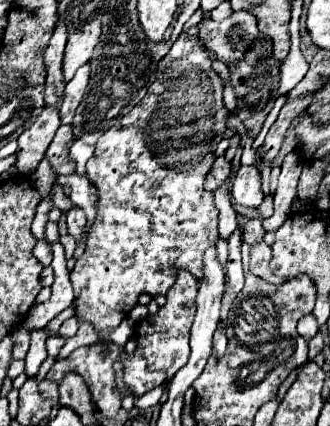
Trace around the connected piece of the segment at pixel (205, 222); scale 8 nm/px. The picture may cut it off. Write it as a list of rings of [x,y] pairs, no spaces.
[[[192,26],[188,30],[184,30],[178,40],[172,44],[170,52],[158,62],[158,72],[156,72],[156,80],[154,84],[150,84],[146,96],[140,100],[138,106],[134,106],[126,116],[120,116],[120,118],[114,118],[112,120],[112,126],[98,138],[96,142],[96,150],[92,154],[92,158],[88,160],[86,164],[86,176],[88,180],[96,186],[98,190],[98,214],[96,214],[96,222],[90,230],[90,236],[88,236],[88,242],[86,242],[86,250],[84,254],[76,260],[76,266],[74,270],[70,272],[70,278],[72,278],[72,284],[74,284],[74,294],[76,294],[76,316],[80,320],[86,320],[94,326],[94,332],[98,334],[98,342],[100,344],[108,344],[106,338],[102,338],[102,332],[108,330],[108,328],[116,328],[122,318],[128,316],[128,312],[132,310],[132,306],[138,302],[138,296],[142,292],[150,294],[150,296],[156,296],[156,294],[166,294],[168,288],[174,284],[176,280],[176,274],[170,270],[170,268],[184,268],[188,270],[190,274],[194,274],[196,278],[200,278],[200,262],[202,262],[202,254],[204,254],[204,246],[208,246],[208,242],[216,242],[218,240],[218,210],[214,206],[214,196],[212,192],[208,192],[204,188],[204,178],[208,174],[208,168],[212,166],[210,160],[214,160],[214,148],[216,144],[222,140],[224,132],[226,132],[226,106],[224,106],[224,100],[222,100],[222,80],[220,76],[212,70],[212,64],[210,64],[210,58],[208,58],[208,52],[206,48],[202,46],[200,38],[198,38],[198,26]]]

